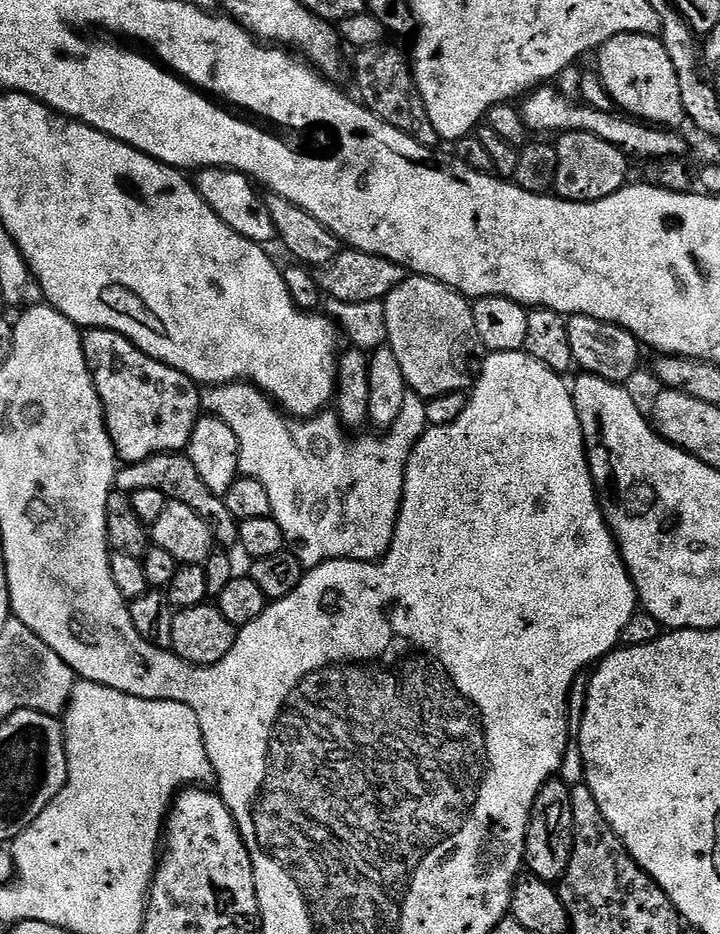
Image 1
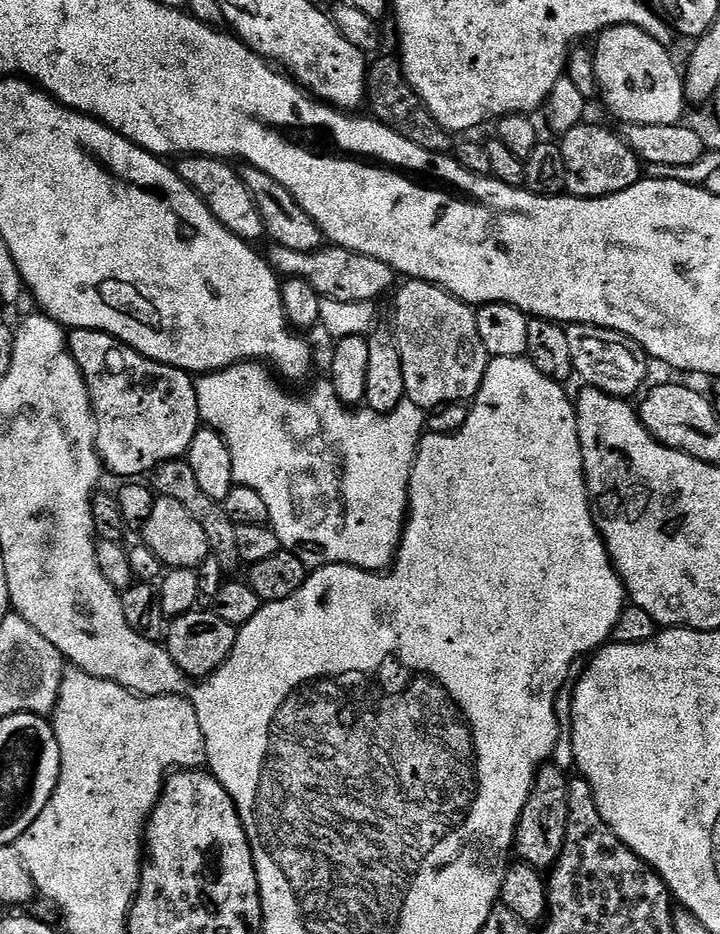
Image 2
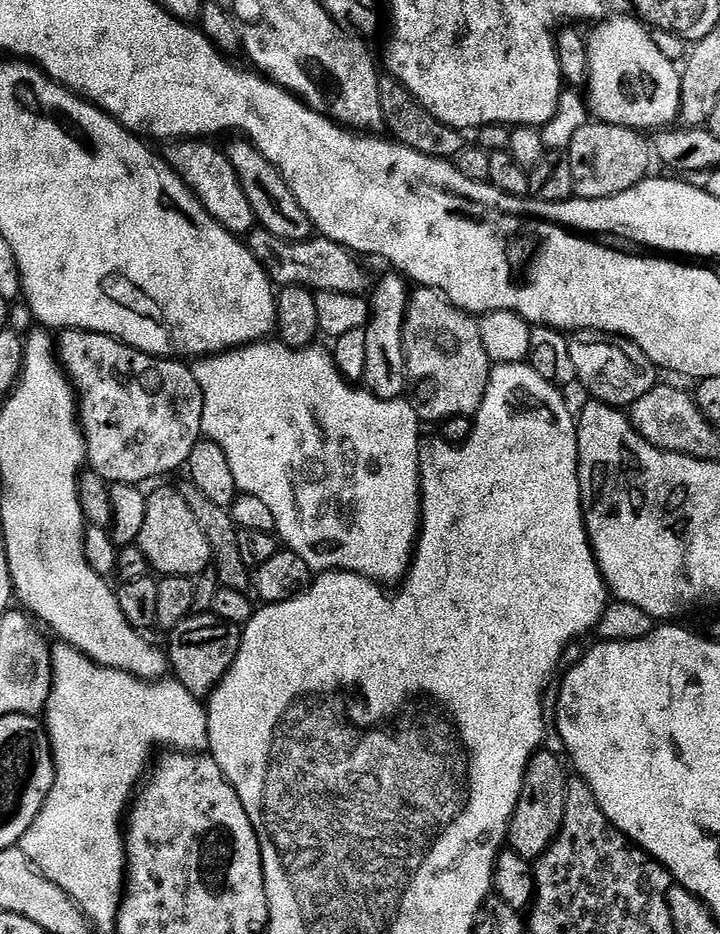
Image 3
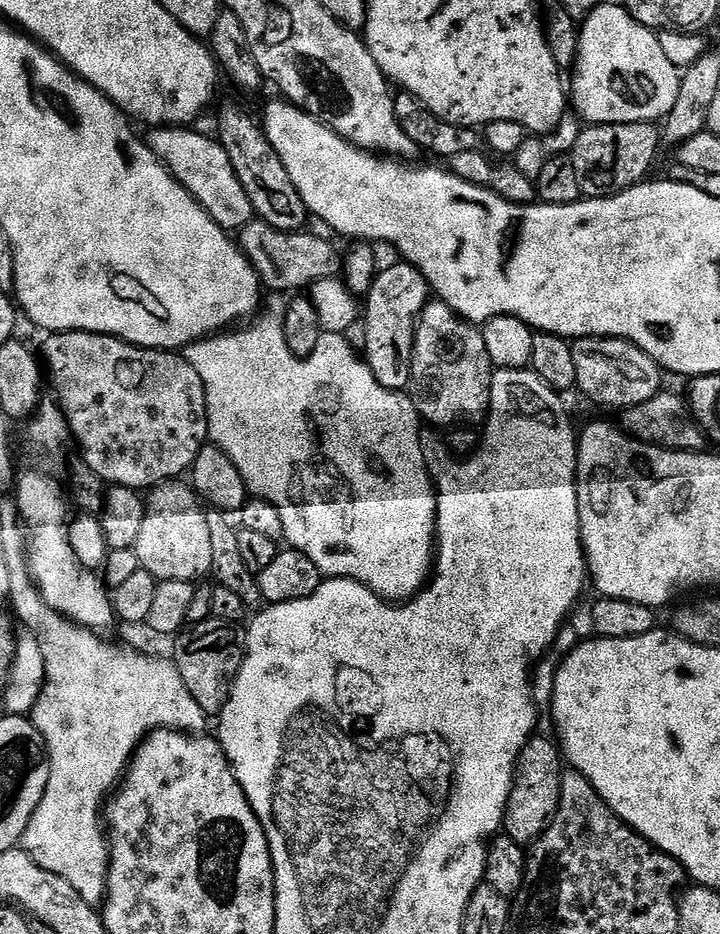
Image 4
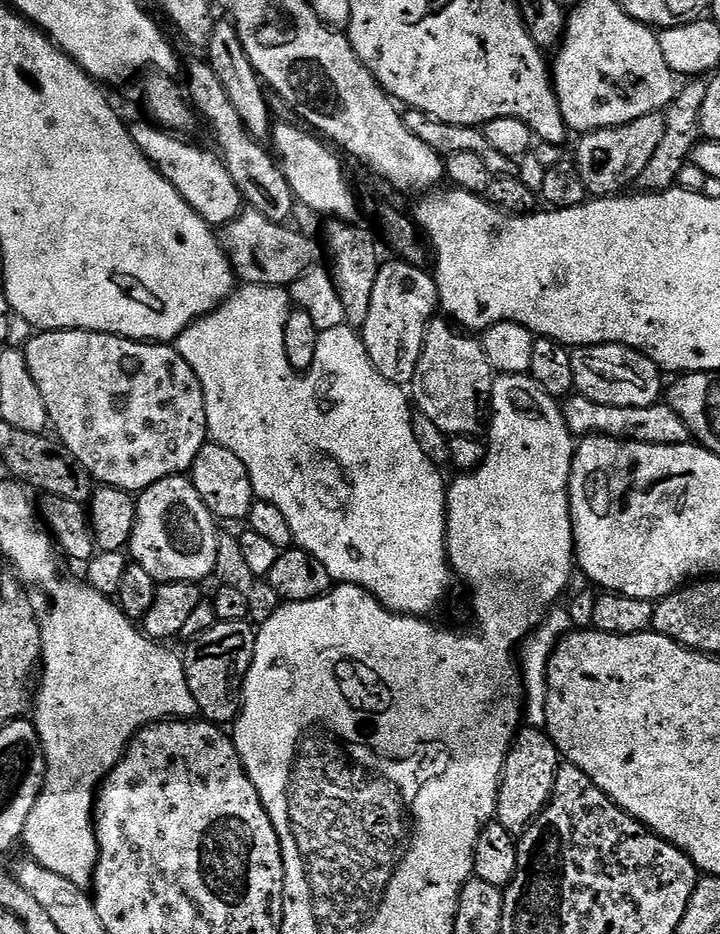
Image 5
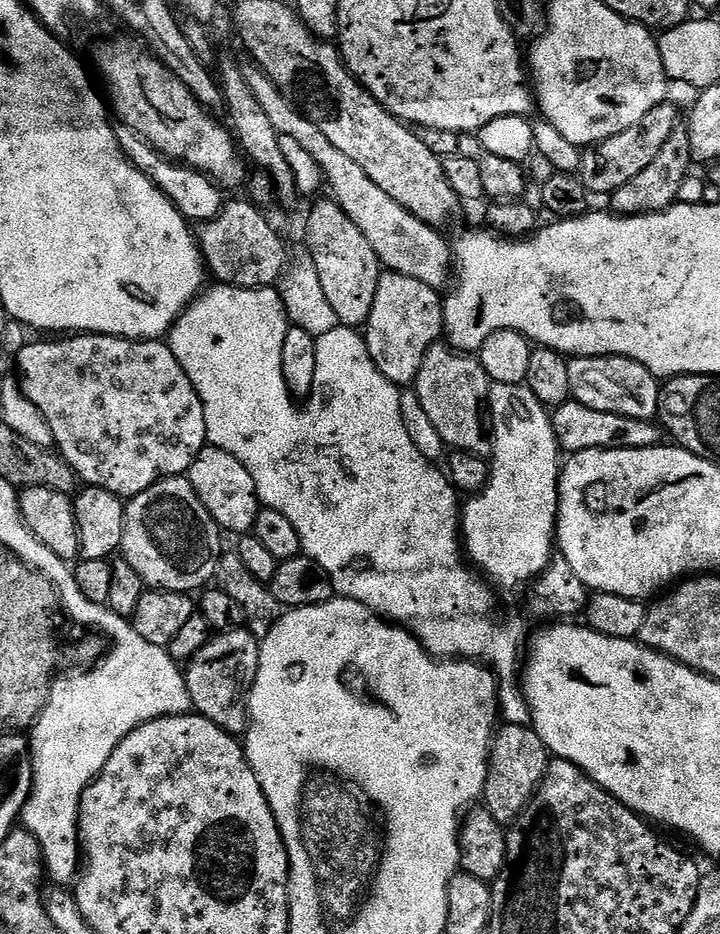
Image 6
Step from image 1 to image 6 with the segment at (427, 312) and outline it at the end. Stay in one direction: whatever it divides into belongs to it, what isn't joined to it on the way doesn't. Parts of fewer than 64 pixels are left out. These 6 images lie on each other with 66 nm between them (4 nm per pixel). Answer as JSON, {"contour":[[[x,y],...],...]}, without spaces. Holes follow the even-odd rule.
{"contour":[[[444,342],[433,344],[426,358],[422,358],[422,366],[416,371],[414,391],[449,449],[481,451],[484,440],[486,444],[486,424],[480,421],[480,403],[489,399],[490,381],[475,355],[458,352]]]}

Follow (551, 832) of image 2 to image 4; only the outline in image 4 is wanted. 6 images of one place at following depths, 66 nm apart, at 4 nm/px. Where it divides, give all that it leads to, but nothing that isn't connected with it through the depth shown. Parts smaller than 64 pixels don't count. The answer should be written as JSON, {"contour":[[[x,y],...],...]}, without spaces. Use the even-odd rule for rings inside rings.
{"contour":[[[533,738],[520,751],[516,759],[516,770],[512,777],[512,789],[508,795],[508,805],[504,810],[502,832],[513,844],[531,846],[548,828],[552,815],[560,804],[562,783],[562,756],[557,745],[548,740]]]}

